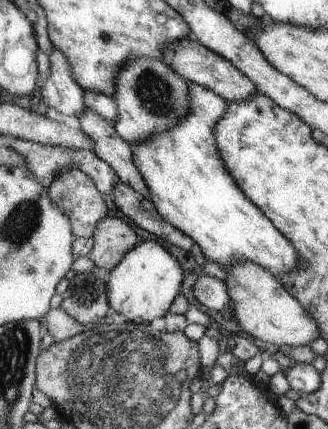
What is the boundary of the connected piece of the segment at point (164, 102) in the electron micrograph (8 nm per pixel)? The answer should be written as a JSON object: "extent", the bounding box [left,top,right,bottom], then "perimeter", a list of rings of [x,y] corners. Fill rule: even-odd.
{"extent":[112,59,191,144],"perimeter":[[[137,59],[125,65],[117,75],[117,87],[112,99],[119,109],[114,129],[129,144],[175,127],[179,119],[191,111],[190,83],[162,60]]]}

